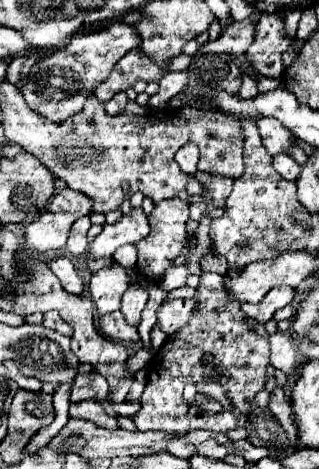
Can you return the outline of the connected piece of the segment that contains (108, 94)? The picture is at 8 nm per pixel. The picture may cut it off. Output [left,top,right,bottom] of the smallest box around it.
[93,50,165,102]

